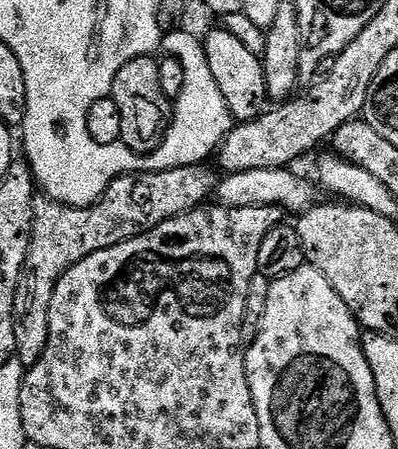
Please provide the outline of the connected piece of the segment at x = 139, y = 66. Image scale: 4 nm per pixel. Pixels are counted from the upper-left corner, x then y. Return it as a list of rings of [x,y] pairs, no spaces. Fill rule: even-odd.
[[[153,56],[137,57],[134,61],[129,61],[114,80],[112,96],[116,107],[120,107],[121,144],[127,145],[132,152],[143,155],[149,155],[158,148],[158,144],[162,142],[167,129],[170,128],[172,116],[171,98],[156,97],[156,91],[159,91],[158,95],[165,95],[158,78],[158,64]],[[156,101],[160,103],[156,105]]]

